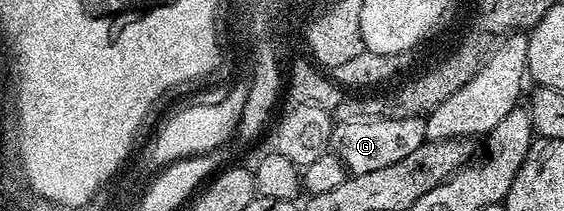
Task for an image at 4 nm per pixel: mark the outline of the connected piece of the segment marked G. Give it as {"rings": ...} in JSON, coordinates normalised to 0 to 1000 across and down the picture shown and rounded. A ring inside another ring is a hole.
{"rings":[[[754,555],[654,559],[598,583],[585,626],[583,706],[613,782],[621,825],[644,825],[668,815],[672,796],[688,796],[688,777],[702,777],[702,758],[716,758],[716,739],[738,720],[738,701],[757,668]]]}

